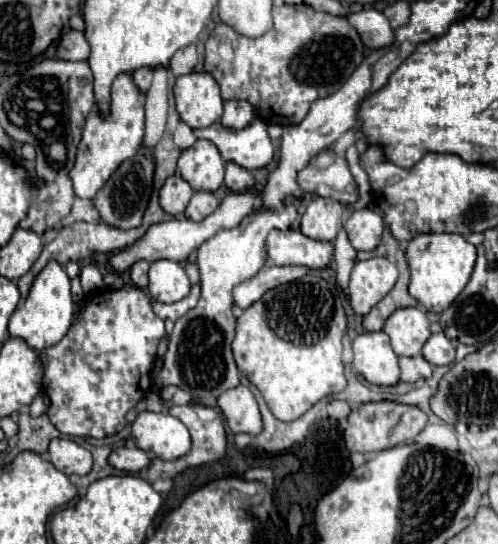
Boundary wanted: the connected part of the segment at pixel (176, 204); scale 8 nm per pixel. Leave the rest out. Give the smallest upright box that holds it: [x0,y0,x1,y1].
[159,173,195,215]

